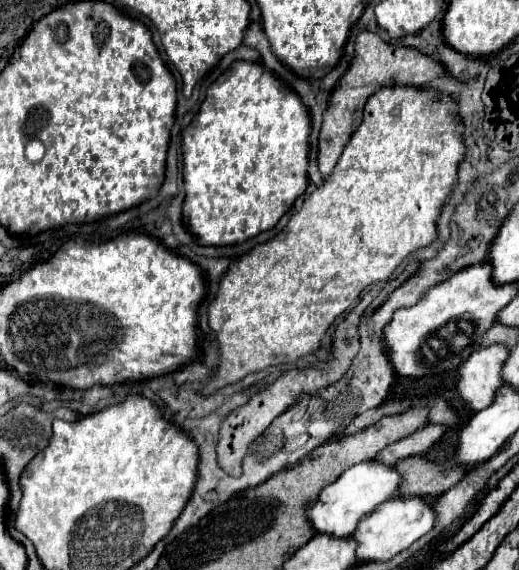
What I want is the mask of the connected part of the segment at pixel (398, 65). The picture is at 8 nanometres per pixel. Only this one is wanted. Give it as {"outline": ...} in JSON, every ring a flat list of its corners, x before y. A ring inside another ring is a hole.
{"outline":[[361,31,355,39,355,57,349,67,349,71,341,77,337,83,329,107,323,113,323,125,319,131,319,143,317,143,317,167,323,177,329,177,339,155,343,153,347,141,351,139,353,131,361,123,363,107,367,99,379,91,381,87,395,87,395,85,407,85,407,87,423,87,435,77,443,77,445,69,439,61,433,57,427,57,415,49,403,47,403,45,389,45,385,43,377,33]]}

